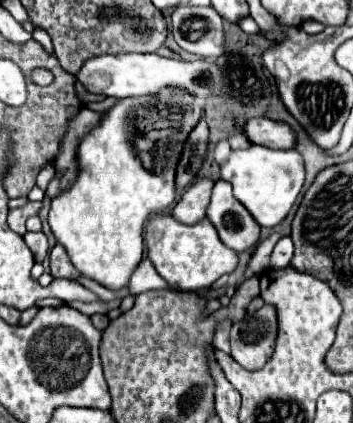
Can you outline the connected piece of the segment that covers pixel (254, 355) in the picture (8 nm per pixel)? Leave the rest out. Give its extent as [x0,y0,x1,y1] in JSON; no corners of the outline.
[230,305,278,371]

